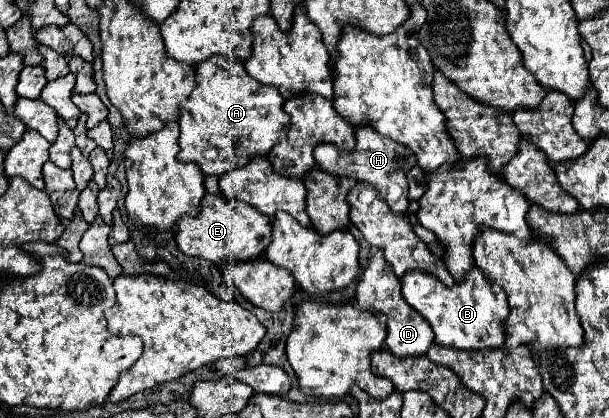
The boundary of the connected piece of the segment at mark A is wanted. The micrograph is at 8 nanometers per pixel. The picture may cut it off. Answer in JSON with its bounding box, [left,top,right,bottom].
[178,54,288,178]

